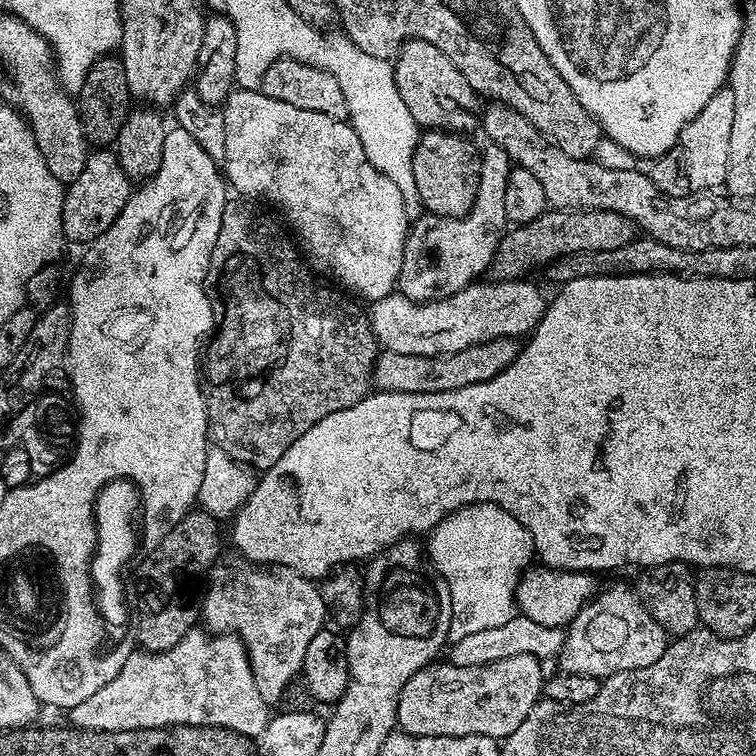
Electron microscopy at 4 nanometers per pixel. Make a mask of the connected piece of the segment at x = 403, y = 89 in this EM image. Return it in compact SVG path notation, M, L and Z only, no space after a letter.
M407 40L394 57L394 71L398 92L402 94L402 102L406 102L406 110L410 110L414 122L419 124L421 129L468 134L475 124L477 127L478 116L472 111L476 107L477 109L481 107L481 97L472 89L470 82L466 82L466 74L462 74L462 70L458 70L458 66L454 66L454 62L450 62L450 58L442 54L442 50L438 50L438 46L430 46L430 42L425 40Z

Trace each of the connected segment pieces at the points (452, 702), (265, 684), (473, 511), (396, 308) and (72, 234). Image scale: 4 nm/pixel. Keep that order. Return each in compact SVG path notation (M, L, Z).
M517 654L514 657L503 658L501 661L490 662L480 666L454 666L447 662L433 662L427 668L418 670L406 682L398 698L396 722L401 732L409 732L411 736L489 736L497 742L514 734L522 722L526 722L526 714L542 699L545 666L542 660L530 654Z
M279 566L244 567L248 568L240 568L229 576L211 577L212 585L210 580L202 596L202 624L212 634L239 636L248 651L254 682L258 682L258 694L262 694L268 705L276 706L280 704L286 686L301 675L310 641L314 634L325 627L326 609L319 587L307 576L299 576L298 573Z
M471 504L448 515L438 527L432 529L427 540L426 555L440 572L440 577L450 586L452 617L448 631L449 641L461 640L478 630L502 626L503 623L509 622L512 616L517 615L516 587L534 560L532 539L526 526L522 526L518 518L493 504Z
M528 278L473 282L445 300L417 302L403 294L374 300L370 304L372 333L387 351L407 356L450 356L491 340L524 338L544 317L546 307L546 296L532 282Z
M92 150L86 158L86 166L74 182L67 185L64 194L64 205L62 206L62 226L64 236L68 242L84 240L91 242L98 239L122 214L126 202L134 191L133 181L122 170L115 151Z

